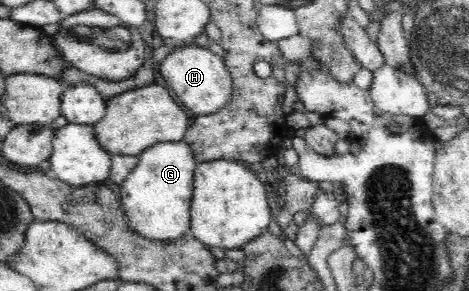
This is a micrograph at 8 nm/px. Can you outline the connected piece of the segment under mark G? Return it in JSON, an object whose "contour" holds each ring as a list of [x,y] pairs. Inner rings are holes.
{"contour":[[[185,141],[160,142],[145,149],[137,167],[120,185],[119,205],[131,233],[147,241],[175,242],[189,234],[194,171],[198,164]]]}

